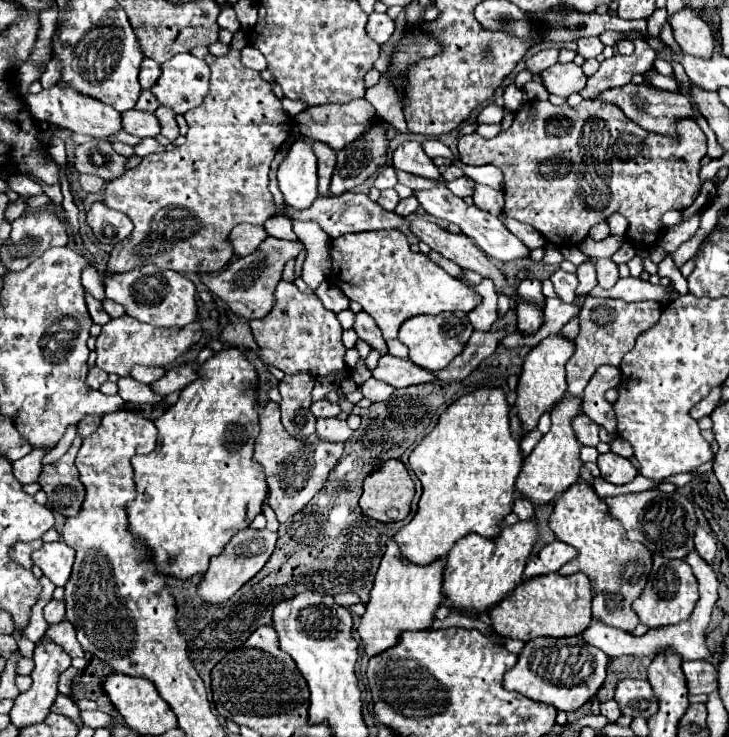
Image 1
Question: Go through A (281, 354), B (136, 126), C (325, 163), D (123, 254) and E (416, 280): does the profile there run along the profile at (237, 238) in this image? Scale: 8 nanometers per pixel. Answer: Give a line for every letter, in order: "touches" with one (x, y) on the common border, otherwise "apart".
A: apart
B: apart
C: apart
D: touches (234, 227)
E: apart

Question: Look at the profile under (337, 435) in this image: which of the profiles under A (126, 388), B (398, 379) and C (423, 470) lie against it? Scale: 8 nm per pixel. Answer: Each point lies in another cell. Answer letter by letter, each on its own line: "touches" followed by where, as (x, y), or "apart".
A: apart
B: apart
C: apart

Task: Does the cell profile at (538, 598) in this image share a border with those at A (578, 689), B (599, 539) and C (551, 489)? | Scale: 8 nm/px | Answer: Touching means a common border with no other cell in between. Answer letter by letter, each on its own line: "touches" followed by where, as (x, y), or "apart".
A: touches (553, 637)
B: touches (590, 586)
C: apart

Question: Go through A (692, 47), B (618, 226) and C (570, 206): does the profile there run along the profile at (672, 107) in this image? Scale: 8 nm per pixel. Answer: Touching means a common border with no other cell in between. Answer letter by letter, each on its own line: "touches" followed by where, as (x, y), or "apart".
A: apart
B: apart
C: touches (635, 121)

